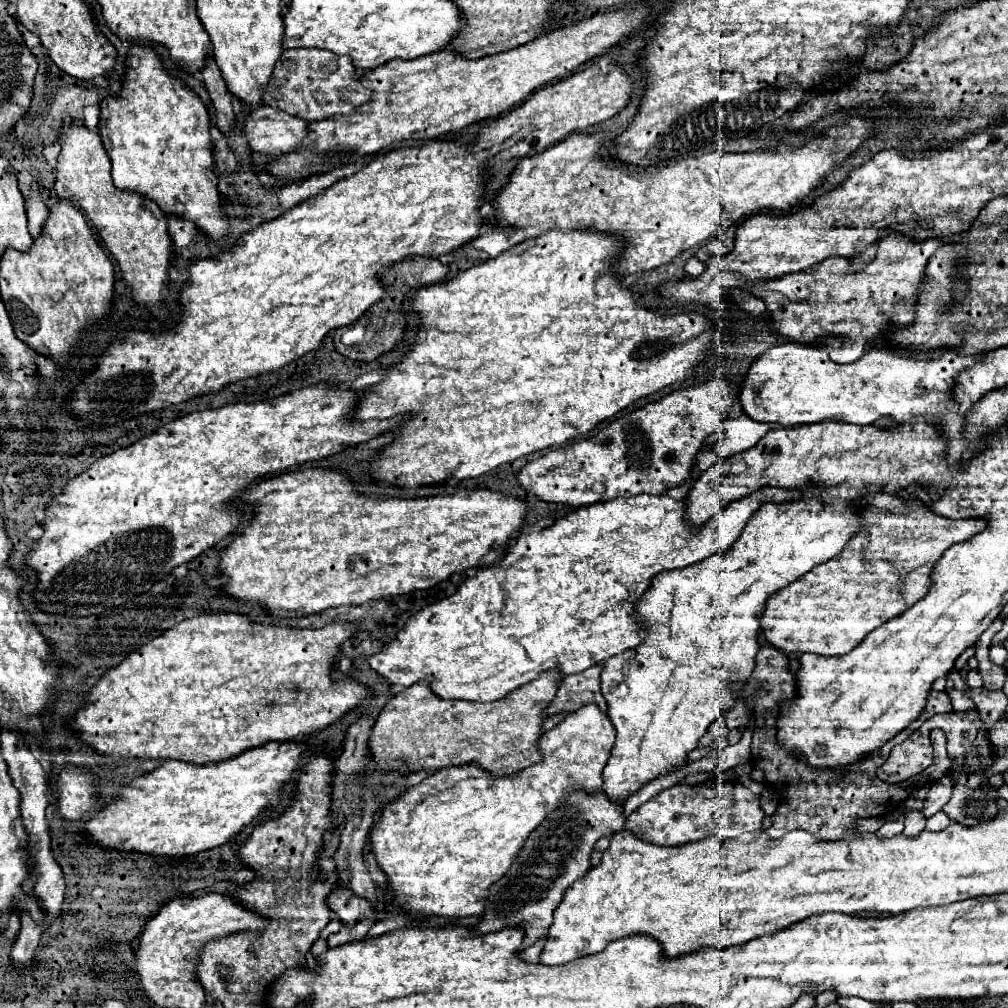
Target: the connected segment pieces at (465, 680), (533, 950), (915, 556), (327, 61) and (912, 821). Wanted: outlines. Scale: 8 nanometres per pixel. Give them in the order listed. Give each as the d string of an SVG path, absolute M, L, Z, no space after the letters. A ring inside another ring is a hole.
M774 487L754 491L730 503L700 531L684 523L686 499L674 501L668 495L642 493L576 509L538 533L520 535L499 562L500 571L479 568L476 577L466 578L452 597L440 599L412 615L396 633L394 641L368 657L368 665L392 685L410 687L412 683L428 681L440 699L464 701L504 699L514 689L534 681L540 673L554 669L554 665L562 675L580 673L642 643L640 625L634 621L634 605L650 587L656 573L688 567L726 551L764 501L788 501L792 497L800 497L800 493Z
M546 937L540 939L540 941L536 941L528 951L520 953L520 959L522 959L522 961L528 961L528 963L538 963L538 957L540 957L540 951L542 951L544 943L546 943Z
M911 498L904 501L904 503L908 503L908 501L910 501L910 505L913 504L912 509L914 509L914 511L910 511L910 513L902 511L902 513L899 514L898 519L894 520L894 525L884 525L884 523L882 523L882 525L874 525L874 527L872 527L872 521L866 521L864 515L862 515L864 529L862 529L860 533L856 533L856 537L852 537L852 541L848 541L848 545L840 551L840 555L836 557L834 563L818 565L816 569L808 571L806 575L802 575L800 579L796 579L796 581L790 583L788 587L778 589L772 597L768 597L768 601L766 601L766 609L764 609L764 617L762 617L762 621L760 621L760 631L764 633L764 637L766 637L766 641L768 641L770 645L774 645L776 649L782 649L782 651L792 651L792 653L816 653L816 655L824 655L824 657L830 657L830 655L846 655L846 653L850 653L850 649L856 647L856 645L860 645L860 641L862 641L872 629L876 629L878 625L886 623L888 619L900 615L904 609L912 607L918 599L922 599L922 597L928 593L928 589L930 589L930 571L932 571L932 565L942 557L942 553L944 553L950 545L954 545L954 543L962 543L964 539L970 539L974 533L980 533L980 531L986 527L986 521L982 521L982 519L962 519L962 521L952 521L952 519L944 519L944 517L936 515L936 513L929 510L930 508L925 506L919 499Z
M286 49L274 65L272 77L264 89L262 105L292 113L304 121L320 121L332 115L350 115L370 99L370 91L358 83L356 69L348 57L324 49Z
M908 811L908 813L902 813L902 817L904 817L904 831L902 833L908 837L918 837L926 825L924 815L920 811Z

